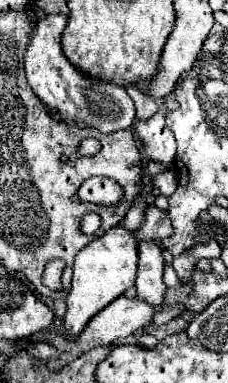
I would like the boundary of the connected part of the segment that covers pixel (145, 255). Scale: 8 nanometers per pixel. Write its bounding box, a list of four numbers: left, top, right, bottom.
[136,241,166,309]

